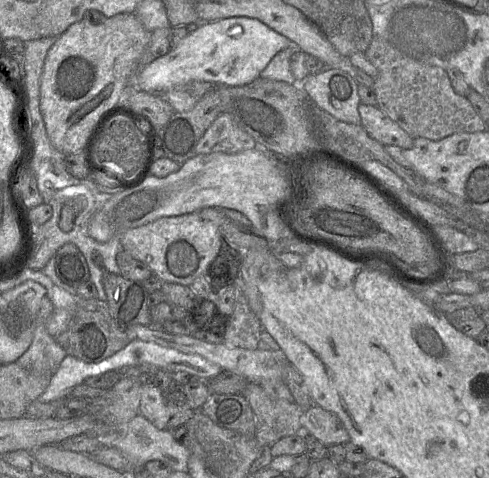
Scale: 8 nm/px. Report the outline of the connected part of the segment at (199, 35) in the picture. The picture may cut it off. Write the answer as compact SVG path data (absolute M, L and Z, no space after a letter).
M230 17L202 22L170 51L140 69L130 83L132 90L163 93L194 81L225 86L244 86L260 77L271 59L286 48L297 45L261 21L249 17Z

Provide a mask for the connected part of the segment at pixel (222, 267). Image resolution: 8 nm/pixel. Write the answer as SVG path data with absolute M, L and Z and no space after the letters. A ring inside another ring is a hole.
M223 240L217 256L207 268L207 275L215 290L236 285L242 260L243 250Z

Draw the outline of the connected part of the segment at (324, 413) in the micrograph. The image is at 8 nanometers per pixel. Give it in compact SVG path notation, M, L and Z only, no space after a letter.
M316 404L305 407L300 423L302 433L313 435L327 447L350 441L350 435L338 416Z

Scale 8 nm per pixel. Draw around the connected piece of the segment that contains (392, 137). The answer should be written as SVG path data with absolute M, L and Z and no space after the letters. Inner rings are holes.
M360 104L358 111L361 125L371 138L384 146L398 146L402 149L412 148L414 138L377 106Z

